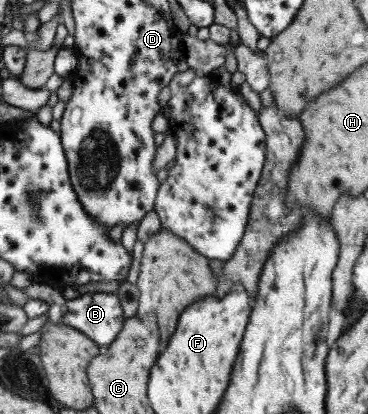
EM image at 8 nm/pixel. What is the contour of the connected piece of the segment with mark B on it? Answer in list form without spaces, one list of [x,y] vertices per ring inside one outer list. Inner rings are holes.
[[[84,293],[74,299],[65,299],[60,312],[48,312],[50,322],[75,328],[100,349],[105,349],[118,336],[124,318],[115,294]]]

